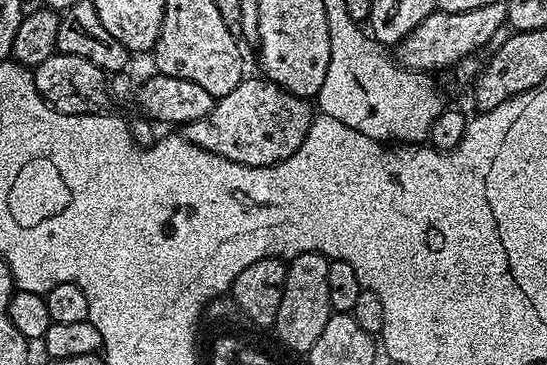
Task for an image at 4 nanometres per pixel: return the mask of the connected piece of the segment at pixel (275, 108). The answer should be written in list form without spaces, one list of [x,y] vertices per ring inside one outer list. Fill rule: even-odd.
[[[246,76],[239,87],[235,87],[235,91],[216,98],[213,110],[207,116],[184,126],[184,137],[195,143],[195,147],[203,147],[203,151],[223,155],[223,159],[231,159],[244,165],[278,165],[283,159],[295,155],[313,122],[314,106],[306,98],[297,97],[270,80],[257,77]]]

